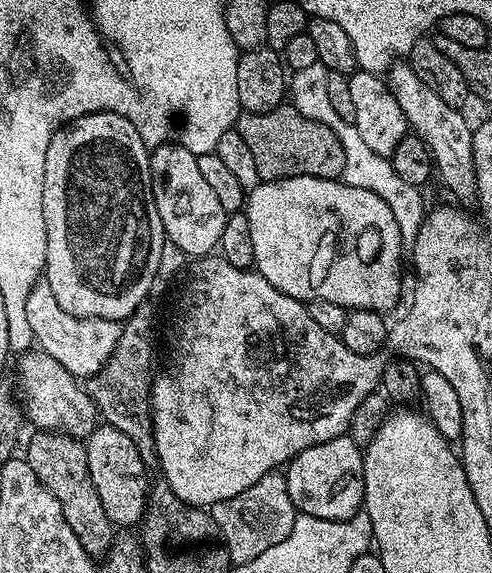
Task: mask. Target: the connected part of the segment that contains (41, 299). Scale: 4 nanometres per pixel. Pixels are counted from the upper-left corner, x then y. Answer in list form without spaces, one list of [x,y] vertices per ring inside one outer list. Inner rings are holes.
[[[40,282],[33,286],[29,294],[29,303],[25,306],[25,315],[29,318],[29,326],[33,329],[33,338],[38,351],[49,354],[51,358],[57,358],[69,374],[77,378],[90,378],[109,362],[109,354],[117,347],[117,341],[121,339],[123,324],[117,320],[105,318],[77,318],[69,314],[53,298],[53,290],[46,282]]]

